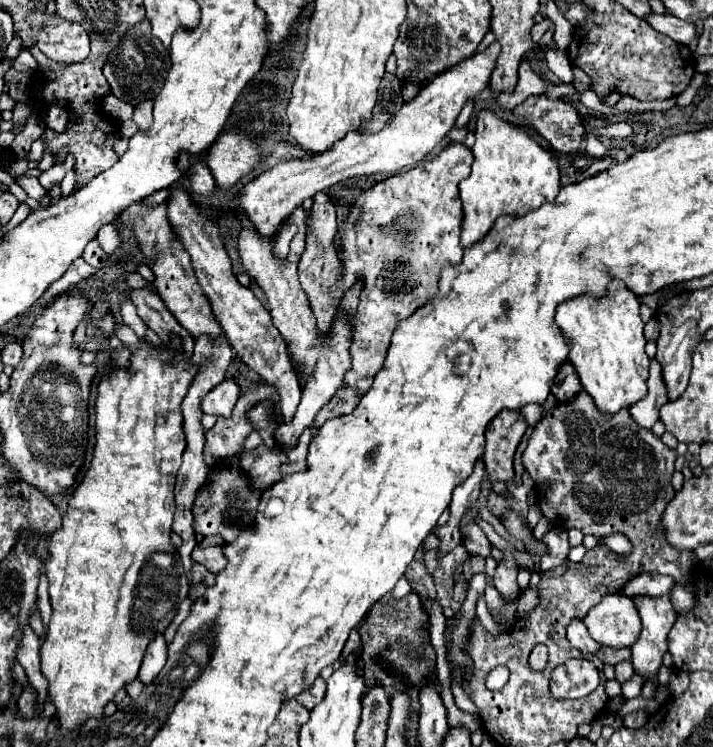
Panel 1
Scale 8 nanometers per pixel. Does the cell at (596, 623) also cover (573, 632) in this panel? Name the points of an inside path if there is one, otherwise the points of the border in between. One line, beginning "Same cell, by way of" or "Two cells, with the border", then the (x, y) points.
Two cells, with the border (582, 620), (591, 638), (601, 644), (602, 647)

